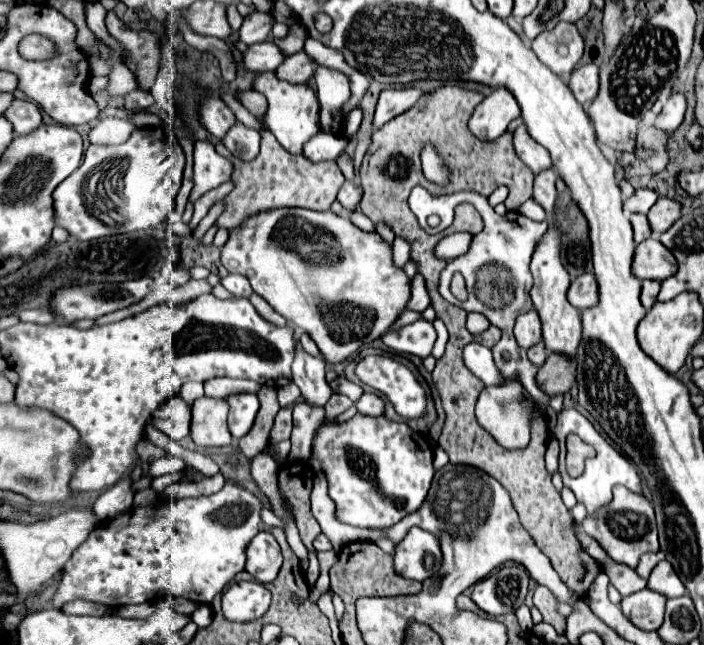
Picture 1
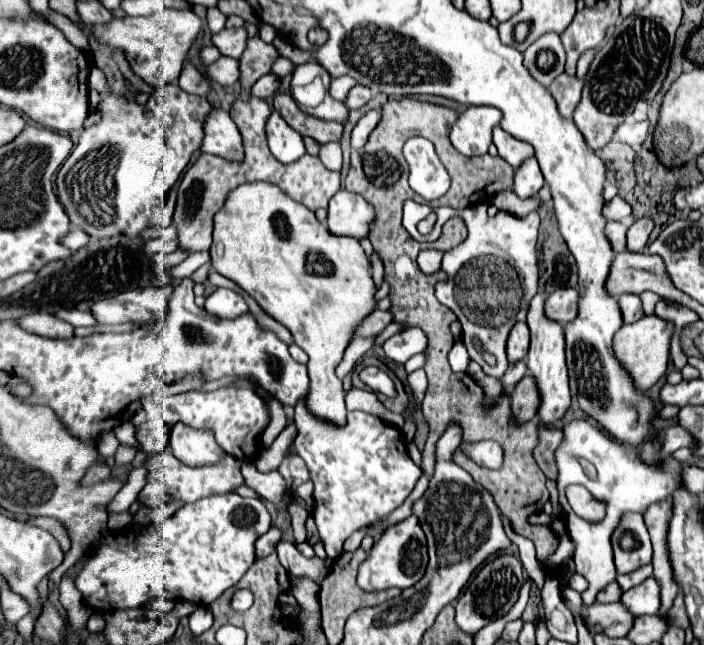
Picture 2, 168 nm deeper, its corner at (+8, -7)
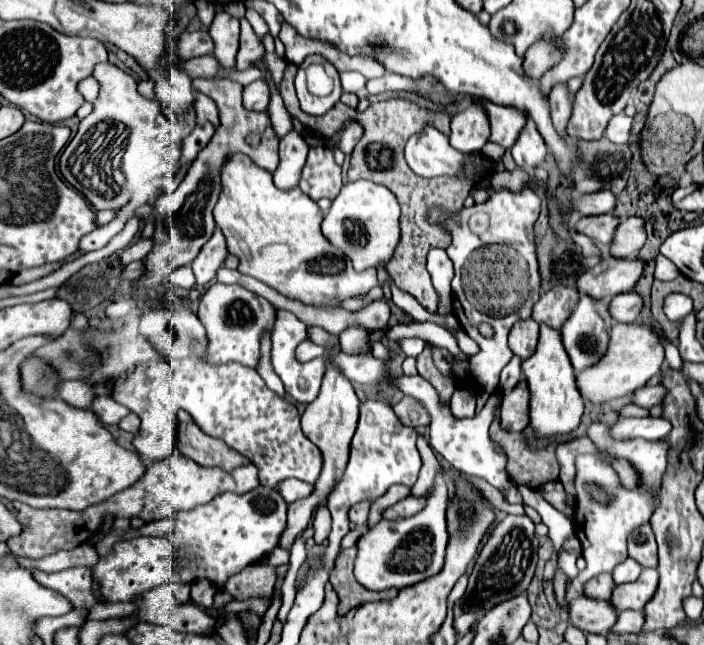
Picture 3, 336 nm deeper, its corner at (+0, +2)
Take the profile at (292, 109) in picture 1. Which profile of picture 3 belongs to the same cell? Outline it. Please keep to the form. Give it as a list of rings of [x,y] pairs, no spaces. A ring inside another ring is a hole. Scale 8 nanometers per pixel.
[[[291,131],[279,143],[279,167],[273,171],[273,183],[279,189],[293,189],[299,185],[301,171],[307,159],[307,143],[297,131]]]

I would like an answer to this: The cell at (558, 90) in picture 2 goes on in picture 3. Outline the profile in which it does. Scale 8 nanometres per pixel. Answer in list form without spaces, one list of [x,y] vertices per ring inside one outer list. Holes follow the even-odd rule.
[[[561,83],[557,85],[551,93],[549,93],[549,107],[551,107],[551,121],[555,125],[555,131],[559,131],[559,137],[567,139],[565,135],[565,125],[571,117],[571,109],[573,109],[573,101],[567,93],[567,85]]]

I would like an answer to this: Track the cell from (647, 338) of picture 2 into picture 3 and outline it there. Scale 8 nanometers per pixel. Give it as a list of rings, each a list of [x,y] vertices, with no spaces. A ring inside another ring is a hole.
[[[615,323],[609,331],[607,355],[603,355],[595,365],[591,365],[591,369],[577,373],[577,389],[581,397],[593,405],[619,399],[619,397],[635,393],[653,375],[657,375],[661,371],[663,361],[665,361],[663,347],[649,325]]]

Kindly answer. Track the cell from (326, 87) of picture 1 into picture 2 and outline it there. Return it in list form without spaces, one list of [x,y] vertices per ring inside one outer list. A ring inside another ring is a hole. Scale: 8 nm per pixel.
[[[351,76],[333,78],[333,80],[331,80],[331,86],[329,86],[329,94],[331,94],[331,98],[343,102],[345,96],[347,96],[347,92],[349,92],[353,86],[355,86],[355,80],[353,80]]]

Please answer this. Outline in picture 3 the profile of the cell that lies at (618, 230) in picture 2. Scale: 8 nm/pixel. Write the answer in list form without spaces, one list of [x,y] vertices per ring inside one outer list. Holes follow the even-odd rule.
[[[605,213],[605,215],[591,215],[591,217],[579,219],[575,223],[573,231],[591,237],[593,243],[601,251],[605,251],[611,245],[611,239],[613,239],[613,233],[615,233],[617,225],[619,225],[619,219],[615,215],[611,215],[611,213]]]

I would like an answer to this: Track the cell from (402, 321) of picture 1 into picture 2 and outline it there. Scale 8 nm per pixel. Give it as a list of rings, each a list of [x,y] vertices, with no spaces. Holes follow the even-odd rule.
[[[357,336],[345,350],[345,356],[343,356],[343,362],[337,366],[337,378],[345,378],[363,358],[363,354],[367,350],[371,350],[375,344],[375,338],[363,338],[363,336]]]

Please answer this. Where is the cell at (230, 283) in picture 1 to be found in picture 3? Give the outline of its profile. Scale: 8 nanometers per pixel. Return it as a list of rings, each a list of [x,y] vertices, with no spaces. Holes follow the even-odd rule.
[[[215,283],[201,295],[197,317],[209,335],[207,359],[211,363],[221,365],[227,361],[237,361],[245,367],[257,367],[261,359],[261,335],[265,331],[271,333],[275,325],[275,307],[241,285]]]

